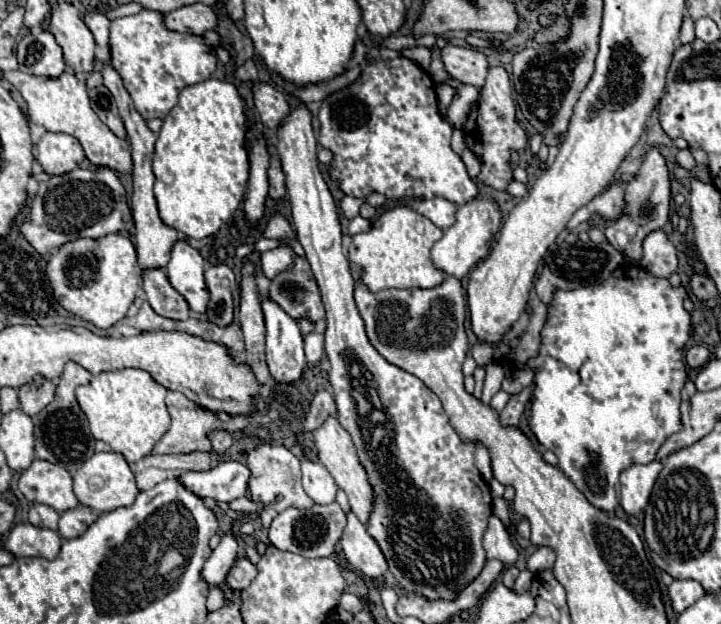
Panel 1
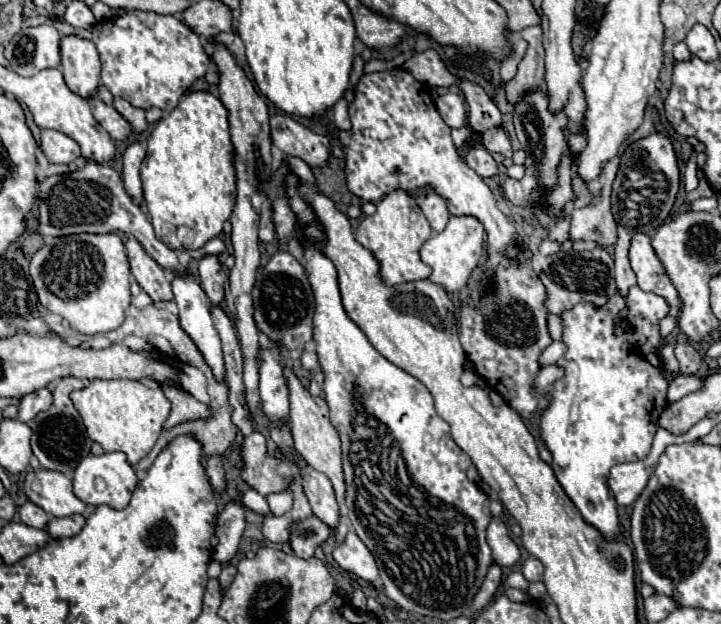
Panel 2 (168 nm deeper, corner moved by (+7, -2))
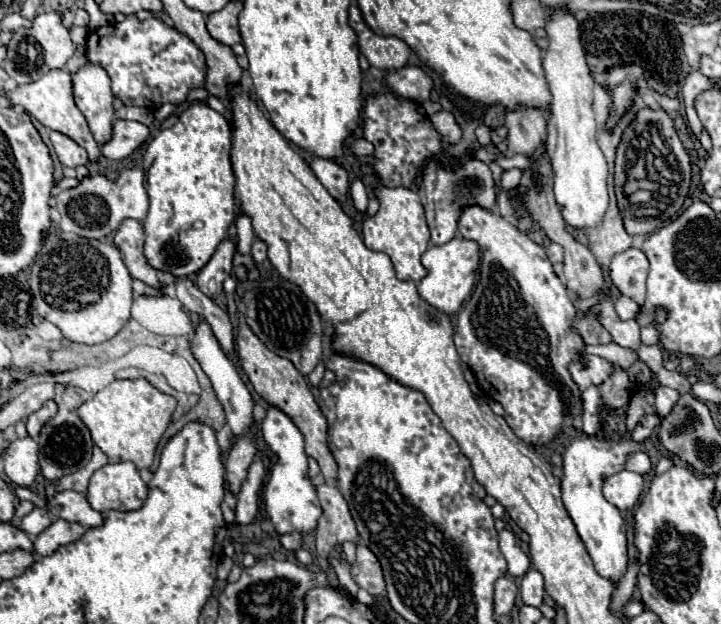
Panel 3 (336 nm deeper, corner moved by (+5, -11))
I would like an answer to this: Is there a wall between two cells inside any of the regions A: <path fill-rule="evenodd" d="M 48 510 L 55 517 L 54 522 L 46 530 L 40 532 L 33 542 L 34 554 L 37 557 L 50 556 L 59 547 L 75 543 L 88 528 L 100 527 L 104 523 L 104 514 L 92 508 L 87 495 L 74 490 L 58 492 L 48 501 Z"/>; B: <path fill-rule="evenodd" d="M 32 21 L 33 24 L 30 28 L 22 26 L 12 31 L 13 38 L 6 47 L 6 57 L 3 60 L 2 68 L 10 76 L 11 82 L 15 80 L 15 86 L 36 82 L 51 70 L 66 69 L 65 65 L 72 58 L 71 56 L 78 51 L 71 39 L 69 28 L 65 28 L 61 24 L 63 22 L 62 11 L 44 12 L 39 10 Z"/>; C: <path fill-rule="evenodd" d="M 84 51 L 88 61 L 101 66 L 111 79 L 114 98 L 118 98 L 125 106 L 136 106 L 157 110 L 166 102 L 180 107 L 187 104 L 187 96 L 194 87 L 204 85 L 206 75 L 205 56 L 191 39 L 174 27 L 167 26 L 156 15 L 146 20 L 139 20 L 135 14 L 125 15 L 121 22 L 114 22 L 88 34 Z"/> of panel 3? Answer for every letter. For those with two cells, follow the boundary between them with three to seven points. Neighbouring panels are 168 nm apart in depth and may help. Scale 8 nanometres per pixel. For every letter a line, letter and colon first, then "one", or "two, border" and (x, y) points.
A: two, border (55, 518), (61, 517), (68, 521), (80, 522), (86, 528)
B: one
C: one

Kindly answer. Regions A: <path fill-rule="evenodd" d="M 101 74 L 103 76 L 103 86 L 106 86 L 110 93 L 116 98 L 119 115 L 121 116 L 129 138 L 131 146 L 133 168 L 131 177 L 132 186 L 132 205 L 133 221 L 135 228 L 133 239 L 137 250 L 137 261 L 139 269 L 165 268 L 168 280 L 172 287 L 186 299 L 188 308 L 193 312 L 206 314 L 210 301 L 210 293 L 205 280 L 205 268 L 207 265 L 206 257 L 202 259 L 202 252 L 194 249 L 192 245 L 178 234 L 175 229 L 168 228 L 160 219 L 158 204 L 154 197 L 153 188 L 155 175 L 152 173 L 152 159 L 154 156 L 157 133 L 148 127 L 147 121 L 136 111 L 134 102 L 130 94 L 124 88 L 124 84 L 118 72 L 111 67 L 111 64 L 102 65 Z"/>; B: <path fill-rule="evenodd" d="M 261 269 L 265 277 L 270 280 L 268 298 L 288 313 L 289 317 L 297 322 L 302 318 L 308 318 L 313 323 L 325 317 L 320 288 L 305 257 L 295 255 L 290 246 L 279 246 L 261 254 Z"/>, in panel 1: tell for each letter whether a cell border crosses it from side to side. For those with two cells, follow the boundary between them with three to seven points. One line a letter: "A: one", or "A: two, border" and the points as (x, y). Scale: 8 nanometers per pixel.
A: two, border (183, 238), (171, 249), (165, 268)
B: two, border (295, 255), (292, 264), (278, 272), (270, 280)

